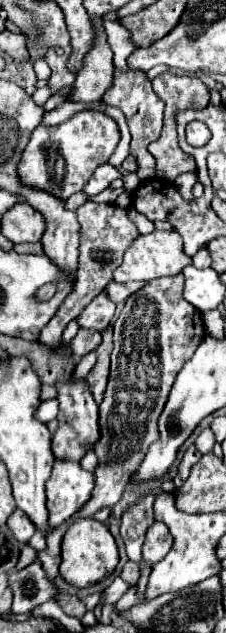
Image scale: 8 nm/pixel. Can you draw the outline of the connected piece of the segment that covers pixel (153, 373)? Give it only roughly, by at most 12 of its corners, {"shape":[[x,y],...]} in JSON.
{"shape":[[181,273],[115,321],[93,499],[113,507],[205,339]]}

